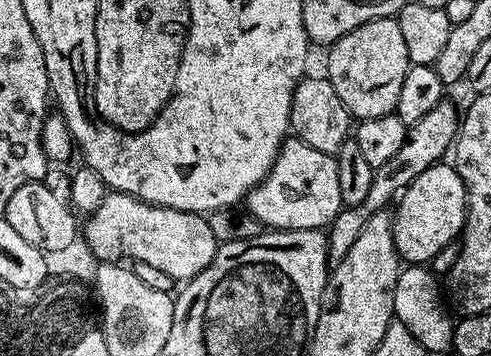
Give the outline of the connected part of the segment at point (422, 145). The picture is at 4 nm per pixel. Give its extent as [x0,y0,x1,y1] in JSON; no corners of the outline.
[327,100,461,263]

